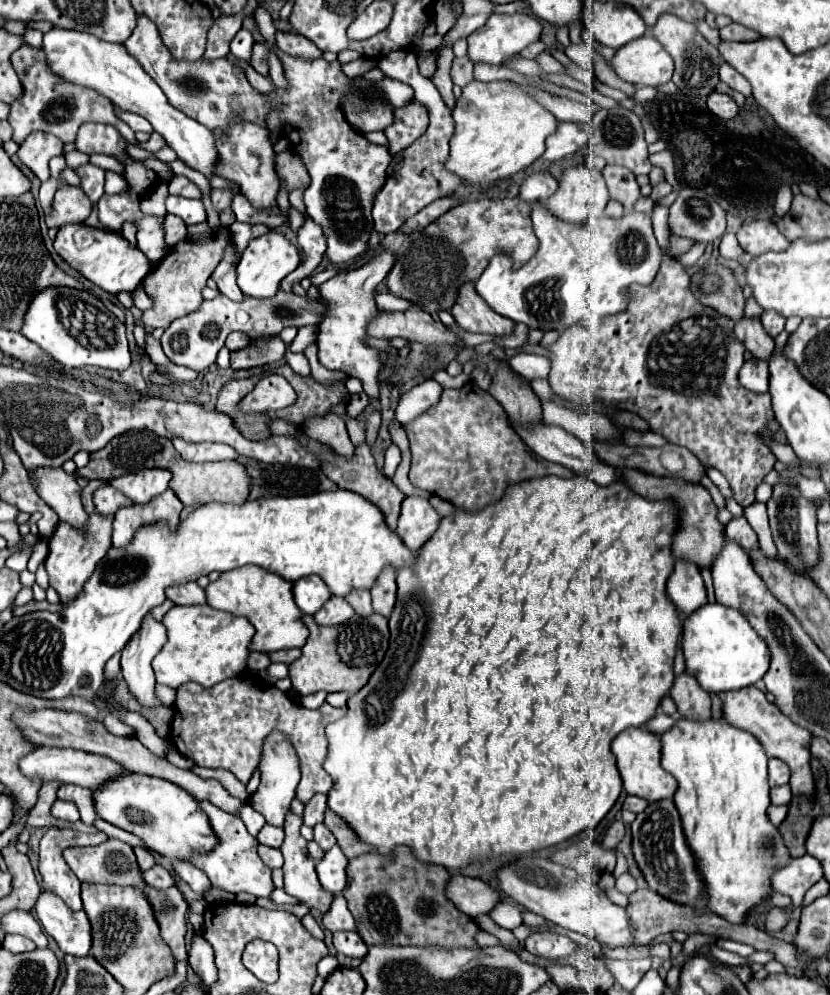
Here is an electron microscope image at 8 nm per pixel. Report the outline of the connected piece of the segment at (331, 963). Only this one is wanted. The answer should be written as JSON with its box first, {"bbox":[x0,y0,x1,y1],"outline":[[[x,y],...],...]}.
{"bbox":[319,955,339,979],"outline":[[[327,955],[327,957],[323,957],[321,961],[319,961],[319,975],[323,977],[323,979],[327,979],[335,969],[339,967],[339,961],[337,961],[337,957],[335,955]]]}

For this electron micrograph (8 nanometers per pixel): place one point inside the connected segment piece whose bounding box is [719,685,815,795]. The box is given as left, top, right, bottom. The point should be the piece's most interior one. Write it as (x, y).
(747, 708)

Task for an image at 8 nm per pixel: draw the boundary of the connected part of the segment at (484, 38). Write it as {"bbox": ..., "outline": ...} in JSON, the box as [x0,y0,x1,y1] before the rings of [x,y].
{"bbox":[469,13,541,65],"outline":[[[515,13],[515,15],[491,15],[483,27],[469,35],[469,59],[471,61],[485,61],[499,65],[505,57],[523,51],[529,43],[537,41],[541,35],[541,21],[529,13]]]}

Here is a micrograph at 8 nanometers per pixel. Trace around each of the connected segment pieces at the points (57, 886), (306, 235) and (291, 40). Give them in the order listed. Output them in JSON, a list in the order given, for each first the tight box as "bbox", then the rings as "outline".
[{"bbox":[39,827,107,911],"outline":[[[49,827],[47,833],[43,835],[41,839],[41,851],[39,851],[39,873],[43,877],[43,883],[41,883],[41,889],[43,891],[51,891],[55,895],[59,895],[61,899],[65,899],[65,903],[73,909],[73,911],[79,911],[83,909],[81,905],[81,897],[79,897],[79,889],[81,889],[81,883],[79,879],[73,875],[73,871],[69,869],[69,865],[65,863],[63,859],[63,849],[71,847],[71,845],[99,845],[107,841],[107,835],[105,833],[81,833],[77,829],[71,829],[71,827]]]},{"bbox":[281,215,327,291],"outline":[[[309,215],[305,217],[305,223],[301,225],[301,231],[297,233],[299,237],[299,249],[303,251],[305,255],[305,261],[291,273],[287,275],[283,281],[281,281],[281,289],[283,291],[291,291],[293,283],[309,277],[315,267],[321,263],[321,257],[327,249],[327,243],[325,243],[325,233],[321,231],[321,227],[317,227],[317,223],[313,223],[313,219],[309,219]]]},{"bbox":[277,31,323,59],"outline":[[[277,31],[277,47],[287,55],[301,55],[301,59],[319,59],[323,55],[323,51],[317,49],[313,41],[297,33]]]}]

